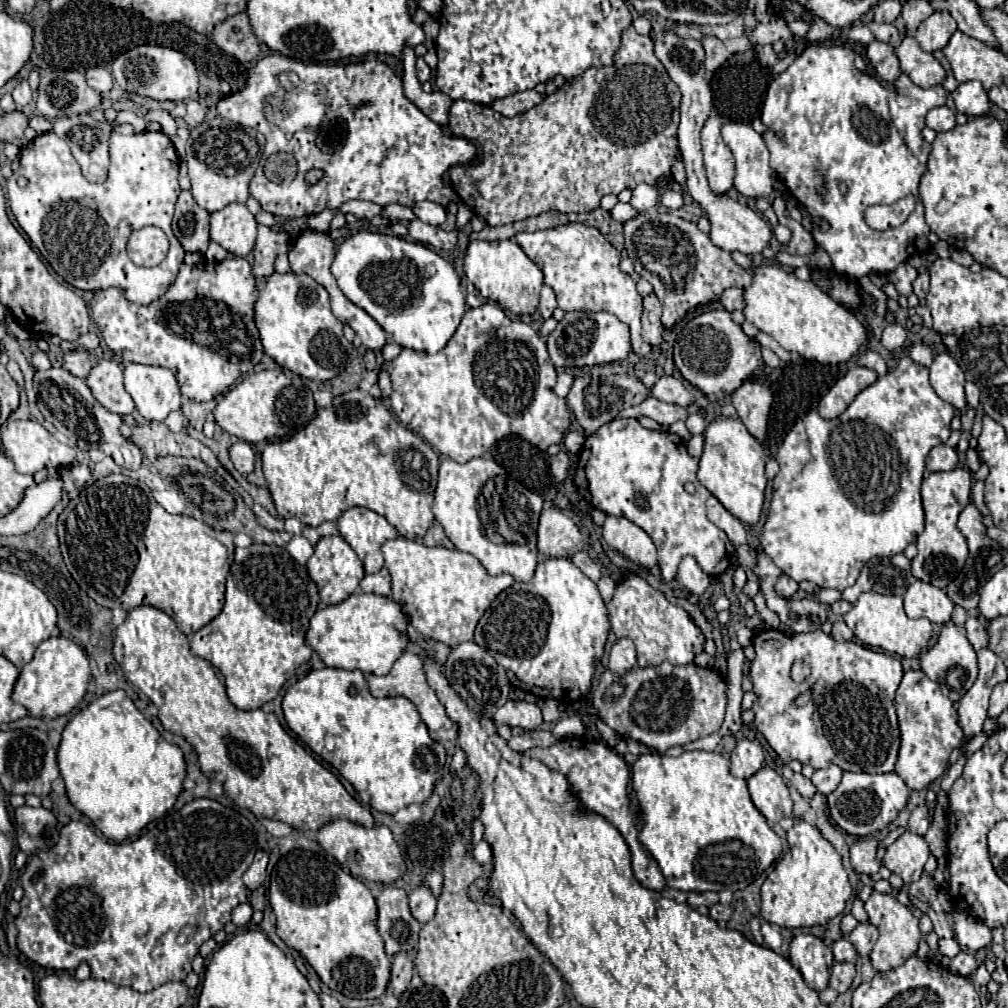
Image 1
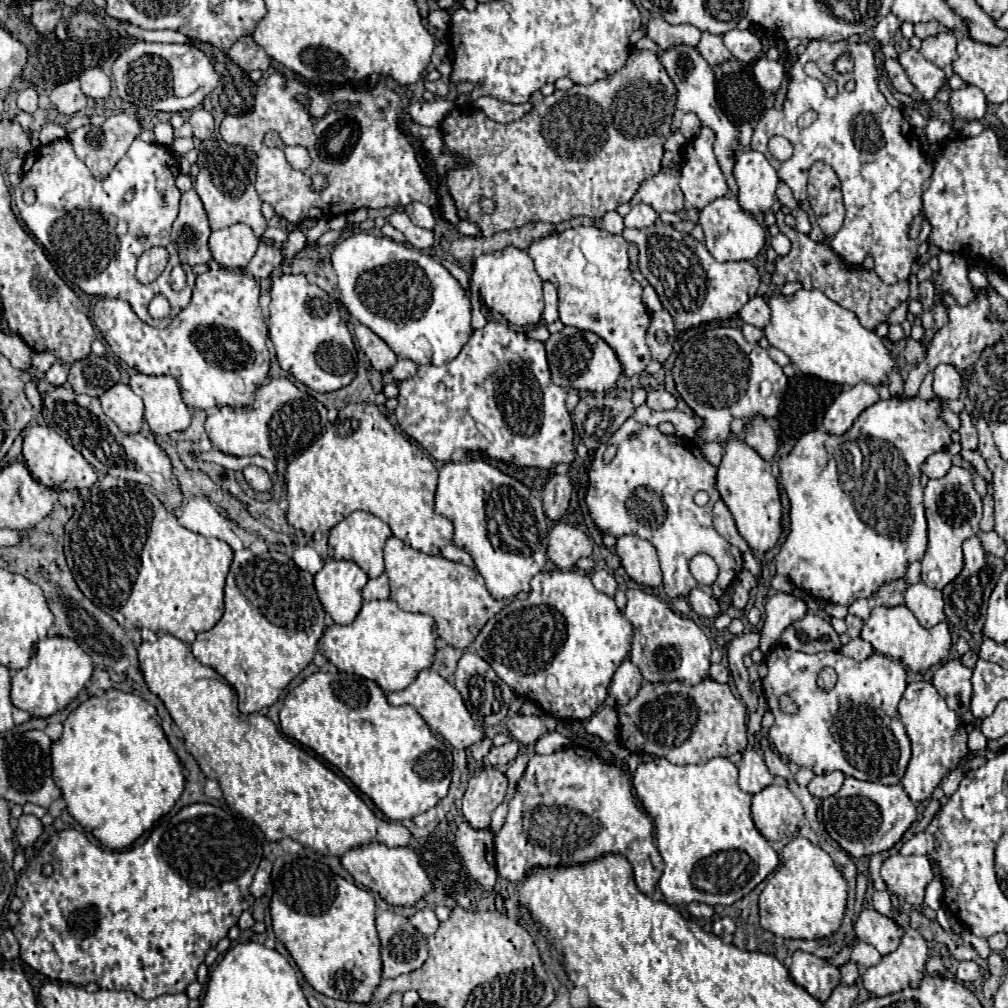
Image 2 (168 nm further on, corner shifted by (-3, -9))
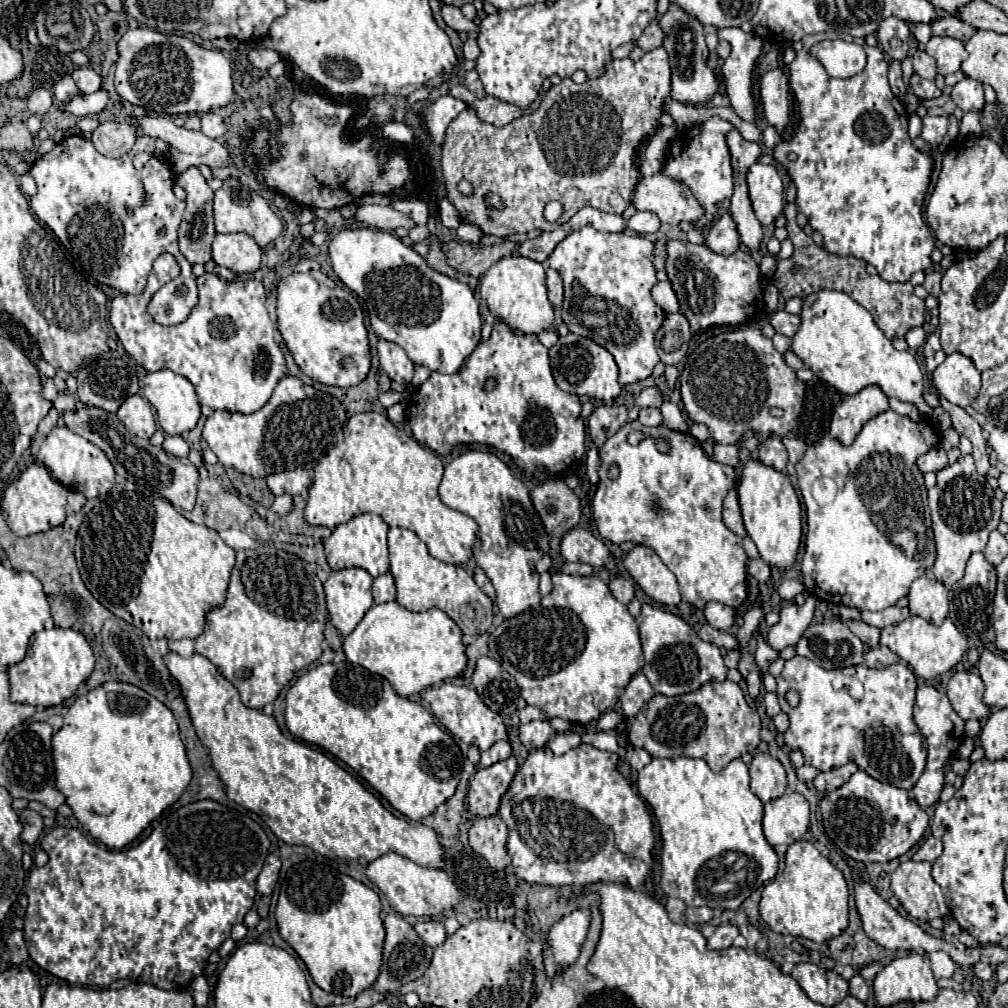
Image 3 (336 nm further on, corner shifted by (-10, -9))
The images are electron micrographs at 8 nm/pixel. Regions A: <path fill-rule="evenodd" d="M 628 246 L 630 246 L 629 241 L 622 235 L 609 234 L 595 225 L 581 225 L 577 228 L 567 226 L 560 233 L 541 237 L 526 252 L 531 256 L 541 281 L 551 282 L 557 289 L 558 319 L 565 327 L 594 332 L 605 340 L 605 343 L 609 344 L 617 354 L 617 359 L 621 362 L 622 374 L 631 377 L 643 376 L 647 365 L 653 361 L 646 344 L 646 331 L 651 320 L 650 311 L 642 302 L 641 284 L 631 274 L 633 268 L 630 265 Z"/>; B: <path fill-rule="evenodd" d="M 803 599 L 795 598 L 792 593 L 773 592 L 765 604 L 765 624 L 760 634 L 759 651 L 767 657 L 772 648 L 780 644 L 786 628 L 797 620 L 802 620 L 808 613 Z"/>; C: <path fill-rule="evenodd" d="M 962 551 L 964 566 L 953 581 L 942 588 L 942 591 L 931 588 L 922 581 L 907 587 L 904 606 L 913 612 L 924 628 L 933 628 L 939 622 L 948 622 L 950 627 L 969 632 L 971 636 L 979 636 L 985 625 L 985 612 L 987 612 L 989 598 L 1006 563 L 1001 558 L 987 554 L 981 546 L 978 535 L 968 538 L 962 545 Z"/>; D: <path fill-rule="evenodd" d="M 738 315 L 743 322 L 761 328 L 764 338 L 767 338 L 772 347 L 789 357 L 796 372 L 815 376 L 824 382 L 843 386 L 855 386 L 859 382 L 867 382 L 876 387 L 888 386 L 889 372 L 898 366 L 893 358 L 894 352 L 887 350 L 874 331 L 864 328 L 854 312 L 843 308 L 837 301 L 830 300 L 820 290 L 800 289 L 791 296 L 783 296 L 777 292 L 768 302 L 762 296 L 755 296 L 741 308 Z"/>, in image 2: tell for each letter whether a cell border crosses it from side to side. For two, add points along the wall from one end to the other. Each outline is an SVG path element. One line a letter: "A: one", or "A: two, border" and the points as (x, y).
A: one
B: one
C: two, border (942, 591), (943, 613), (948, 621)
D: two, border (768, 302), (770, 319), (763, 330)

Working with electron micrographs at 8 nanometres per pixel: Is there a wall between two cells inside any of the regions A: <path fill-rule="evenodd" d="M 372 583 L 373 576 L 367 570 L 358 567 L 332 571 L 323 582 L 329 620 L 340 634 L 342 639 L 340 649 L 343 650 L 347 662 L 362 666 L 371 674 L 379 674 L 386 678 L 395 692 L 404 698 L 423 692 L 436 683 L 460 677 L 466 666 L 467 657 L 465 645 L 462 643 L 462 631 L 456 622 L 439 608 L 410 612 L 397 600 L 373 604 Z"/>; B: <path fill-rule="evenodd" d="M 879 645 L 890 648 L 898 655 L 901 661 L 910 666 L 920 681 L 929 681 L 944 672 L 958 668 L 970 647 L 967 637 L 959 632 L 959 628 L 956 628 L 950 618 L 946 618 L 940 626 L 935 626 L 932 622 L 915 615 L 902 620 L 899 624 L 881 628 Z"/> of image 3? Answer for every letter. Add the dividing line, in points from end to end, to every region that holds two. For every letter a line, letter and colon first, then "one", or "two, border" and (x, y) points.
A: two, border (372, 603), (353, 629), (341, 638)
B: one

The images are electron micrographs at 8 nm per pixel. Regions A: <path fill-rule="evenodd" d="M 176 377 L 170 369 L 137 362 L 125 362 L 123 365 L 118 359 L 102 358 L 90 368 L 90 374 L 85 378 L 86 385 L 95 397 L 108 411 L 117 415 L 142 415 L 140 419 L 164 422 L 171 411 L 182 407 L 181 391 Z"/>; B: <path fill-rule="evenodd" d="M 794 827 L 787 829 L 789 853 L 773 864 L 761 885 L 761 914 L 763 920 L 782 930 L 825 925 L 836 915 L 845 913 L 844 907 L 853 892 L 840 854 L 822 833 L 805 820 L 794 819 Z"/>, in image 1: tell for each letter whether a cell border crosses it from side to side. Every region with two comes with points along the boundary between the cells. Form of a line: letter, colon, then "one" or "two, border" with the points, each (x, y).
A: two, border (123, 364), (123, 387), (133, 400), (136, 412)
B: one

